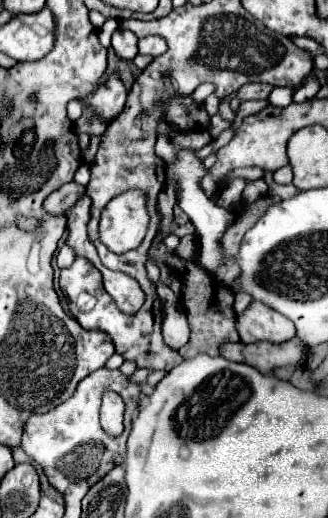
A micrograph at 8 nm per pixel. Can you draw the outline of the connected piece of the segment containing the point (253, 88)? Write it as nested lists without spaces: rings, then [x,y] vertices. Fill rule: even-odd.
[[[247,84],[239,88],[237,98],[239,100],[263,100],[269,96],[271,90],[273,90],[271,84]]]

